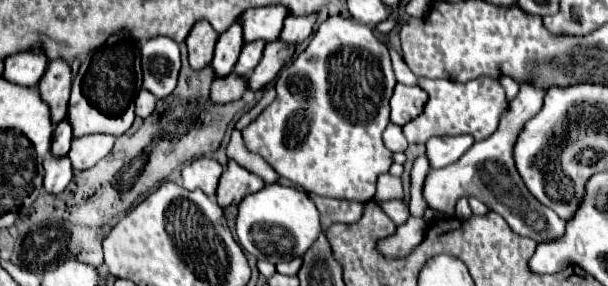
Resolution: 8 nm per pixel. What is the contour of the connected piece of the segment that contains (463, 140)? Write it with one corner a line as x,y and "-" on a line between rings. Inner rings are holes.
471,135
457,137
433,137
427,143
427,157
433,169
441,169
461,159
461,155
475,143

